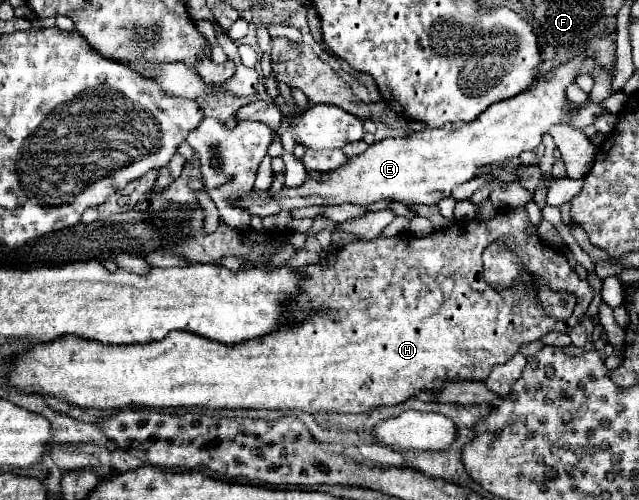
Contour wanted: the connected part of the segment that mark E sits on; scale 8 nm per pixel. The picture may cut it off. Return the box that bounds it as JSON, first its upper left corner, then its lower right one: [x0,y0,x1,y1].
[234,55,612,217]

